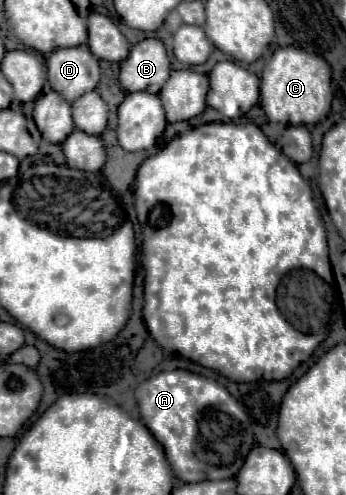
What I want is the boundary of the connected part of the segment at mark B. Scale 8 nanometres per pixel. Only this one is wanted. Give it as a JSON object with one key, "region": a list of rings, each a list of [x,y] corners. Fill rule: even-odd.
{"region":[[[146,38],[132,46],[130,56],[120,62],[120,82],[126,92],[158,94],[170,76],[170,60],[158,38]]]}

